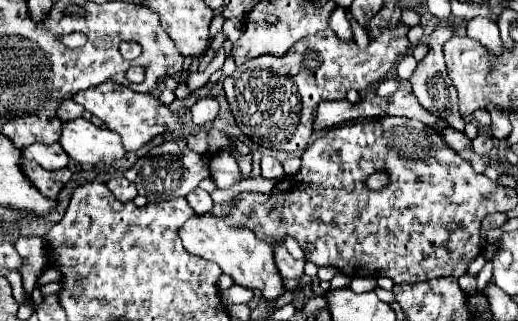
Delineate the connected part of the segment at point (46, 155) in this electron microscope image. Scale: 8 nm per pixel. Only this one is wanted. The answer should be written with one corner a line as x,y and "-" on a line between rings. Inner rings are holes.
56,142
56,144
30,144
30,146
24,146
20,148
20,152
24,154
26,160
34,160
38,162
44,170
60,170
60,168
66,168
70,158
68,154
64,154
64,148

